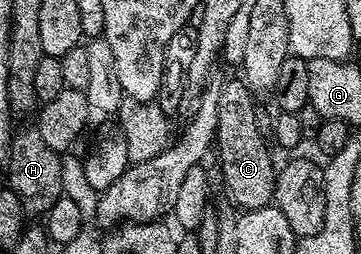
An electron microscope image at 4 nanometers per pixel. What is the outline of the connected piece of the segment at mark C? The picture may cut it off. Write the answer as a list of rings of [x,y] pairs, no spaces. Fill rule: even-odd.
[[[237,78],[221,84],[215,152],[221,155],[221,180],[234,200],[232,203],[247,212],[267,208],[274,203],[273,191],[278,174],[275,164],[273,168],[273,156],[269,153],[266,133],[265,136],[261,133],[261,124],[257,121],[257,104],[253,100],[256,100],[255,94],[244,79]]]

